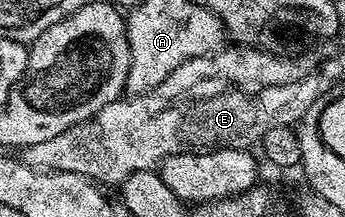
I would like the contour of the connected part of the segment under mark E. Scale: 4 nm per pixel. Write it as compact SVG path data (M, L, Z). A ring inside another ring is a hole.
M215 52L208 53L206 57L198 57L197 59L189 59L185 63L181 63L181 67L177 67L177 71L173 71L169 75L169 79L165 79L161 83L157 83L157 87L153 87L153 91L148 93L137 93L134 95L124 96L122 99L109 103L105 107L101 107L101 111L97 111L97 115L93 115L89 119L85 119L81 123L77 123L73 127L69 127L69 131L61 131L61 135L57 135L54 139L45 139L45 143L33 143L29 148L22 150L21 160L24 165L28 165L30 169L42 171L45 173L76 173L82 177L87 177L90 181L98 183L100 186L108 187L114 185L119 187L123 181L129 179L134 172L145 171L146 169L154 170L163 164L165 159L169 159L178 153L210 153L213 149L245 149L250 150L251 144L262 142L265 135L265 127L271 123L271 119L277 117L277 111L273 109L273 105L269 105L267 97L257 97L253 103L247 101L247 91L239 91L239 77L231 77L229 73L225 73L225 69L219 71Z

